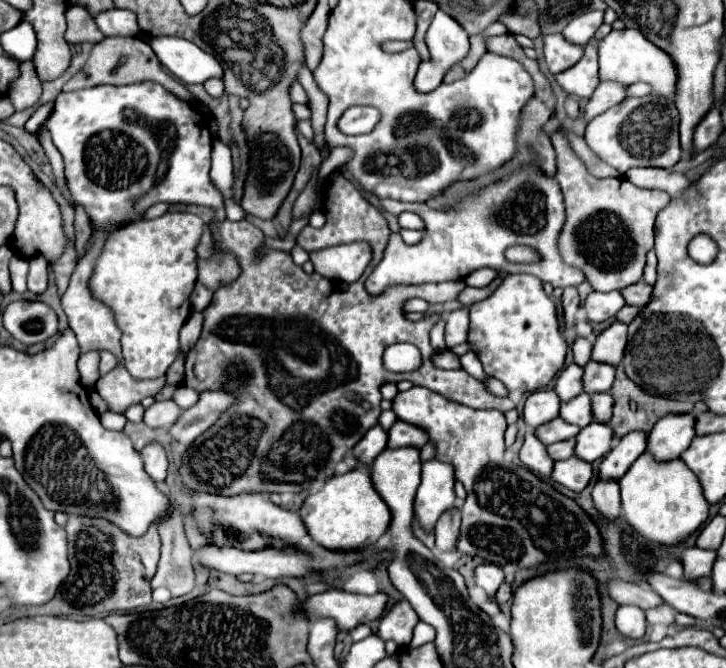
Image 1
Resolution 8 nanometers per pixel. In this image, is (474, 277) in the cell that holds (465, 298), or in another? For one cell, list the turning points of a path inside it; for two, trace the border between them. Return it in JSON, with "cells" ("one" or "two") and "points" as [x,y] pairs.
{"cells":"two","points":[[467,286],[475,288],[484,288],[485,286],[488,286],[493,280],[495,280],[495,278],[498,278],[499,274]]}

